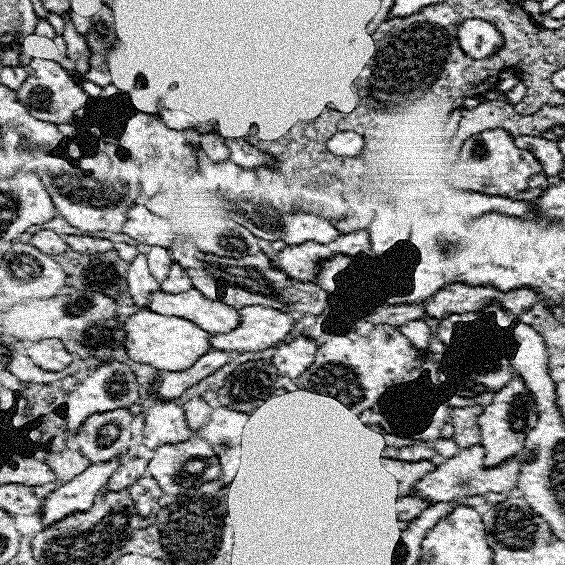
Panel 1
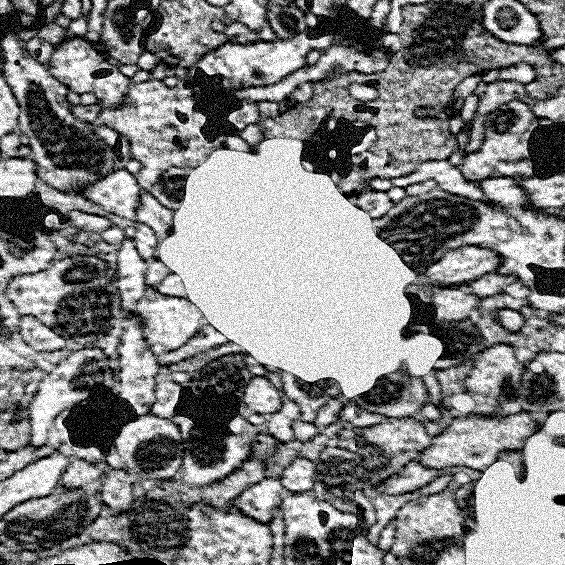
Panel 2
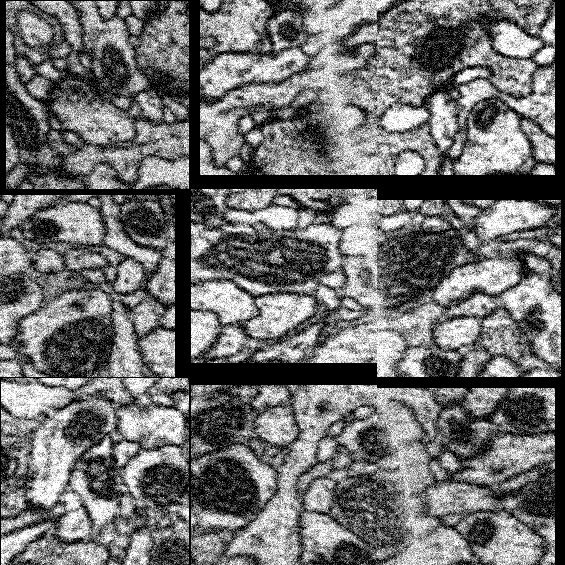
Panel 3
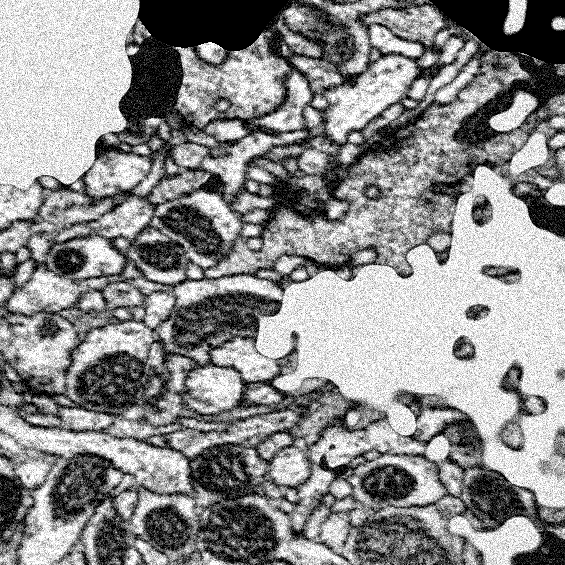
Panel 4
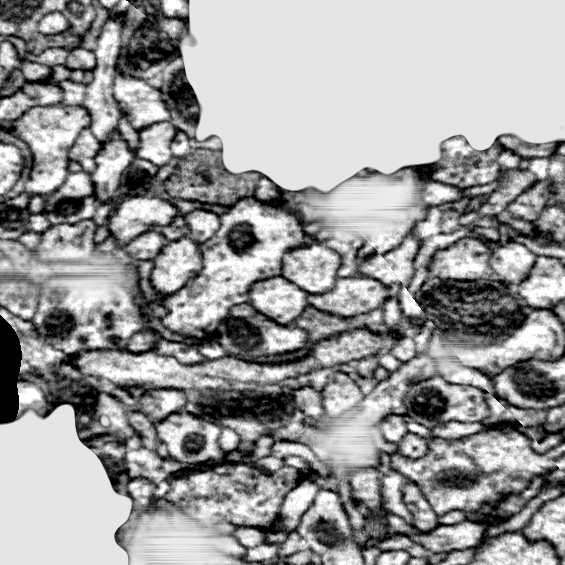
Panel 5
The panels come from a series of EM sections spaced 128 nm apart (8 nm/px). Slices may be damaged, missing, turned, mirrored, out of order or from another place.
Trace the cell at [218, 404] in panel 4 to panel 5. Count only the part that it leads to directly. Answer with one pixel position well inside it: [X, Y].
[276, 298]

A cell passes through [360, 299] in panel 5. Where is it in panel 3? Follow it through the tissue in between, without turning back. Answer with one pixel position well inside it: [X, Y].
[231, 340]

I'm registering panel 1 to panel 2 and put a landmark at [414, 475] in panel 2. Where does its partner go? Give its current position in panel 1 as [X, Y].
[439, 503]

